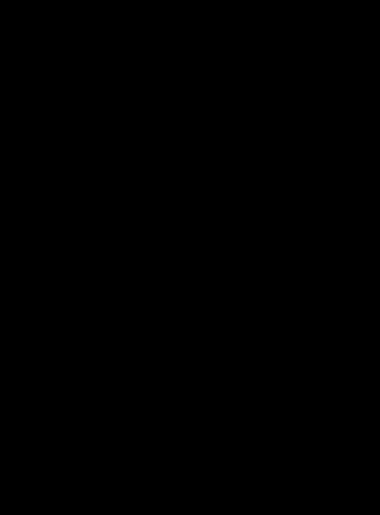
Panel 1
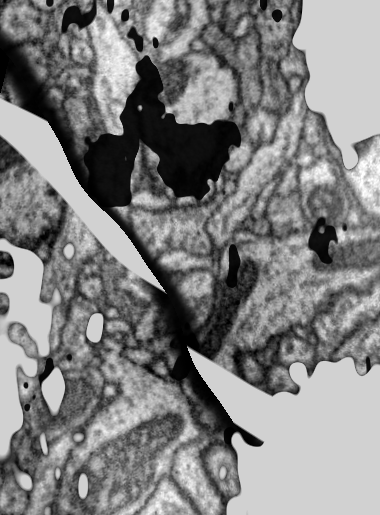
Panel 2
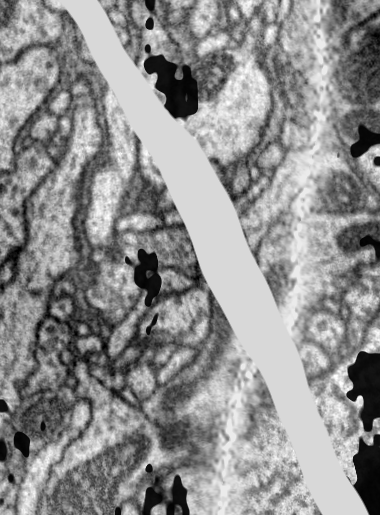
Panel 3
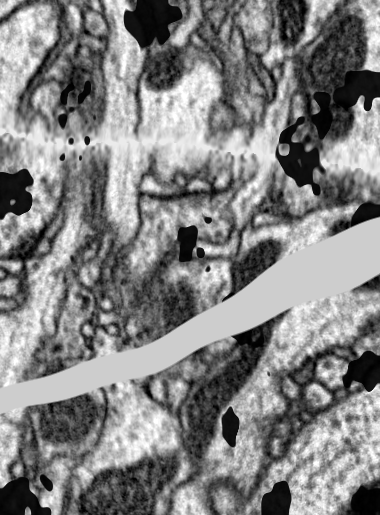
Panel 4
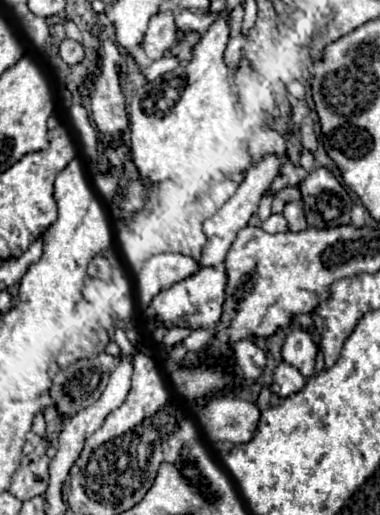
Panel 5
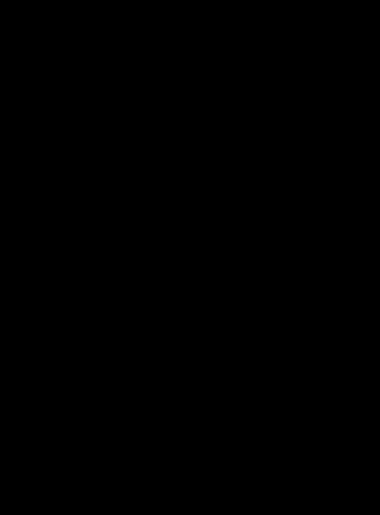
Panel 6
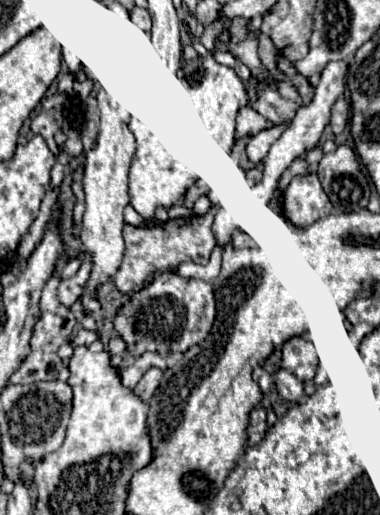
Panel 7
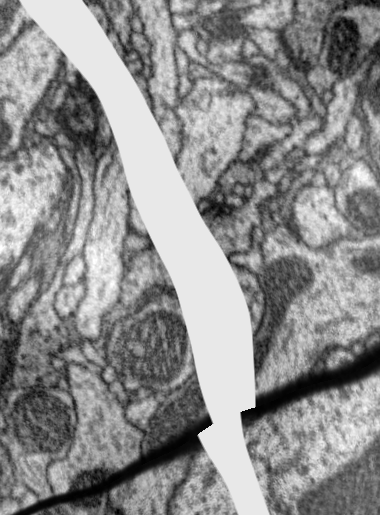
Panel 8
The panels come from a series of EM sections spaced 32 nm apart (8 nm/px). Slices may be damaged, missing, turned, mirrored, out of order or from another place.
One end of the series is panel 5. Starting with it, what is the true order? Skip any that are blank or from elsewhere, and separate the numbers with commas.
5, 3, 2, 4, 7, 8

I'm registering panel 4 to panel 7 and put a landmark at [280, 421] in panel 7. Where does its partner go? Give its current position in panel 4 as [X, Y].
[306, 428]

